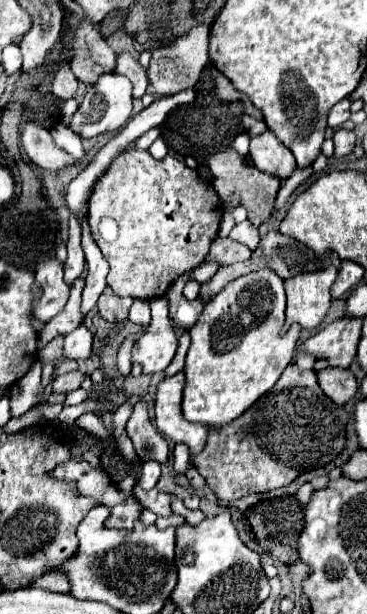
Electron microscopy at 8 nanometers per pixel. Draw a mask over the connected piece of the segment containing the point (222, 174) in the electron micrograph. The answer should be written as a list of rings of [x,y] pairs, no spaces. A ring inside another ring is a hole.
[[[225,149],[221,153],[215,153],[209,159],[209,169],[213,173],[213,187],[217,189],[221,201],[227,201],[229,195],[237,193],[241,197],[241,205],[247,209],[249,213],[249,221],[259,227],[265,219],[269,219],[269,215],[273,213],[273,205],[275,205],[275,197],[281,185],[281,179],[269,175],[269,173],[261,173],[247,157],[239,155],[235,149]]]

